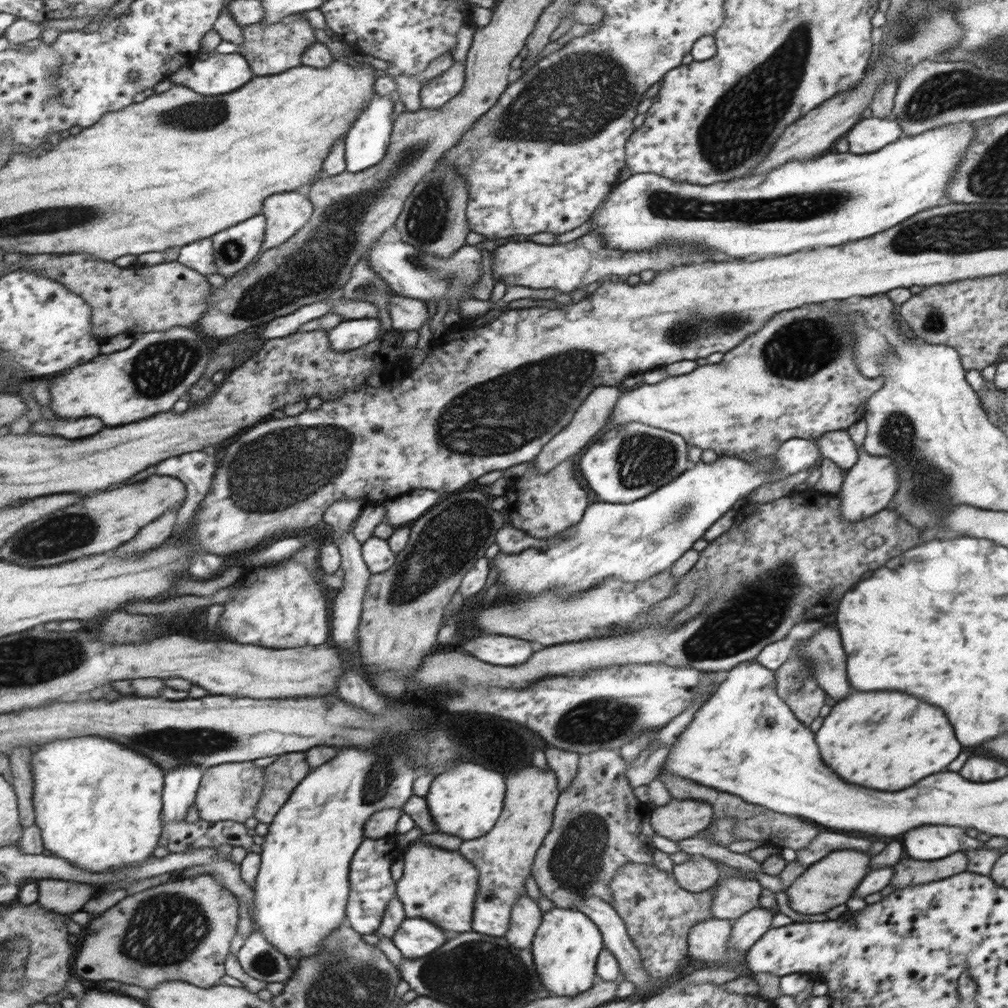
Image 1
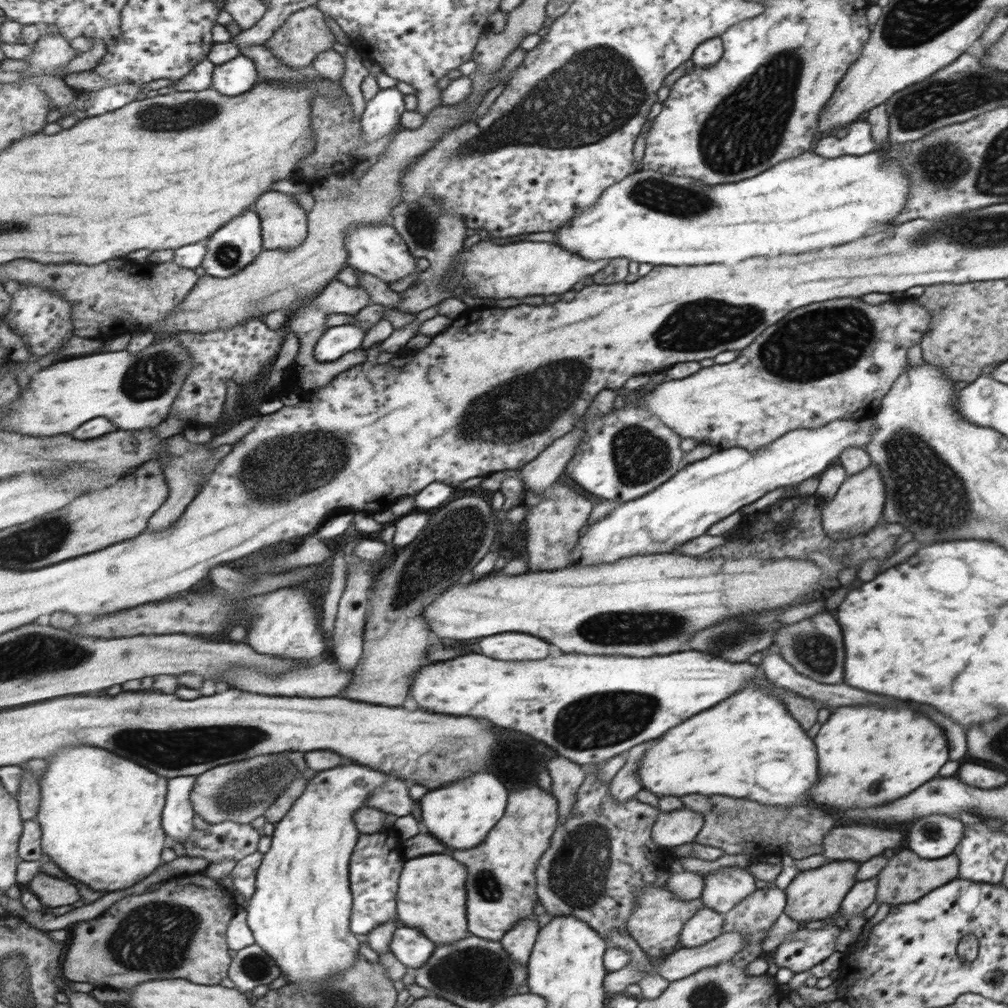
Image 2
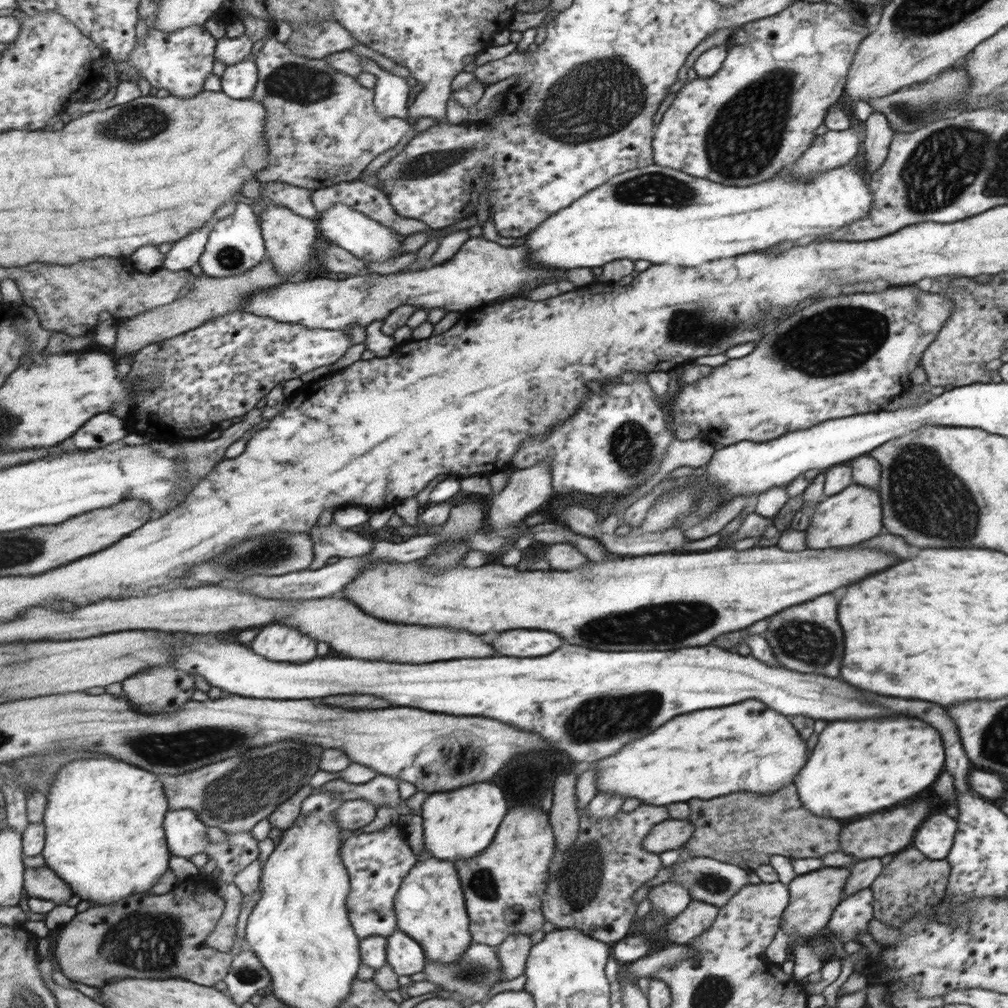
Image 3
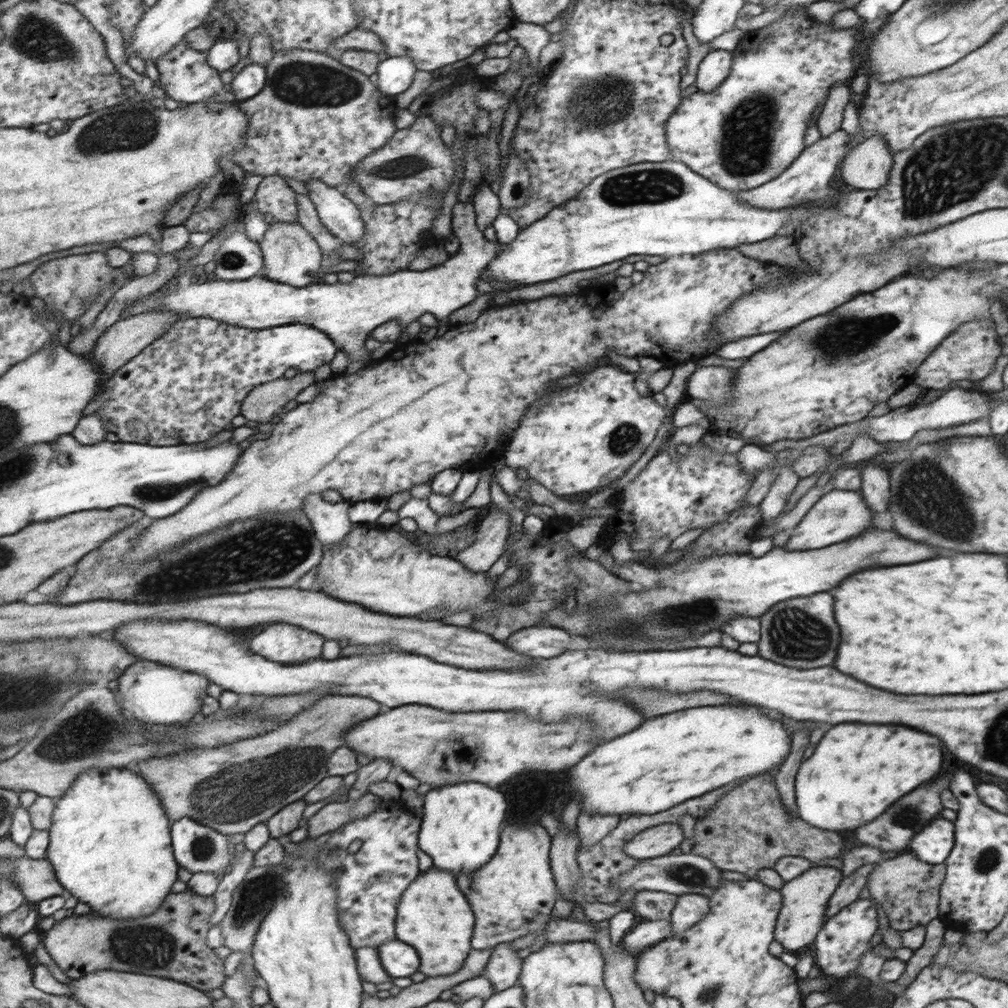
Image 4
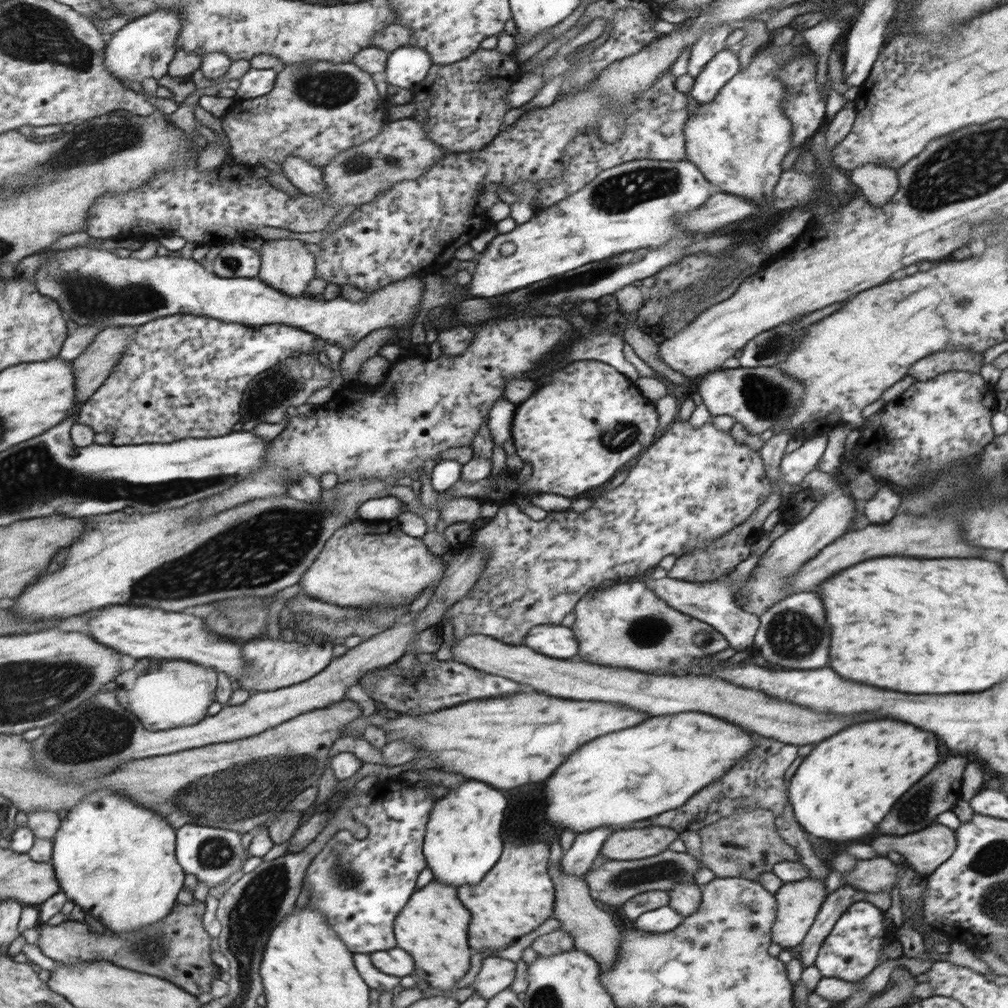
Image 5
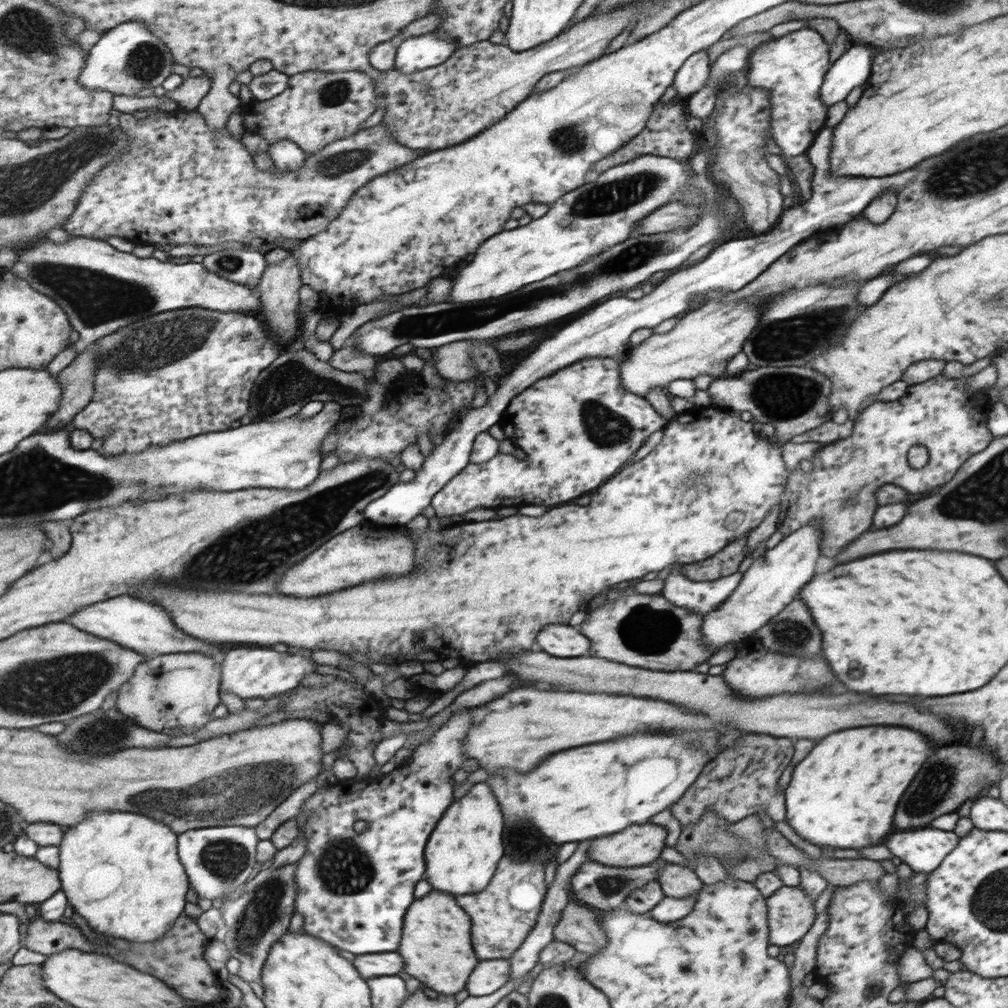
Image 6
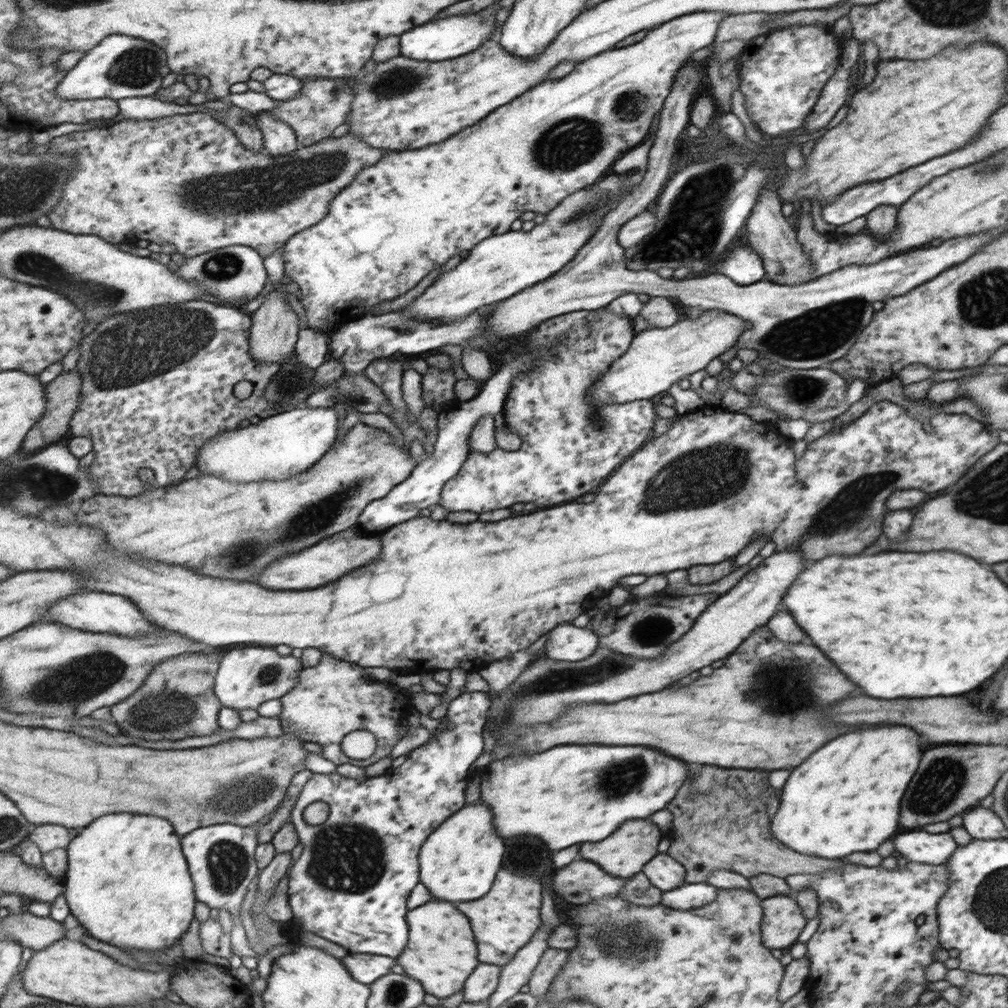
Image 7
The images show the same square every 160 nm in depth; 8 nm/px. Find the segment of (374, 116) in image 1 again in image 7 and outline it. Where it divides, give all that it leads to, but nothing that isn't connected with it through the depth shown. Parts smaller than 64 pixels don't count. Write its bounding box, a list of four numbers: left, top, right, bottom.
[400,12,495,62]

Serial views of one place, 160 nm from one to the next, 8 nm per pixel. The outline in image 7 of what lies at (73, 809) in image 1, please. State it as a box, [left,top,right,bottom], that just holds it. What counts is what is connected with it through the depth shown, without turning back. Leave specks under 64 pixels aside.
[64,814,197,951]

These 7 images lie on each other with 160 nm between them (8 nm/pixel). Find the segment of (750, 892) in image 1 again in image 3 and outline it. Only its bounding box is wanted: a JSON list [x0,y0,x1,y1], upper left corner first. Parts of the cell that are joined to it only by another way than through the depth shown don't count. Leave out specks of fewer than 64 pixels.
[670,857,749,908]

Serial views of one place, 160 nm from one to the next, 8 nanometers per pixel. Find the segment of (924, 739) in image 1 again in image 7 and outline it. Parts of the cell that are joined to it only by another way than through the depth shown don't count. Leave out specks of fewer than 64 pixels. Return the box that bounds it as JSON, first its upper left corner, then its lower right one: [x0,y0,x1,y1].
[770,726,922,858]

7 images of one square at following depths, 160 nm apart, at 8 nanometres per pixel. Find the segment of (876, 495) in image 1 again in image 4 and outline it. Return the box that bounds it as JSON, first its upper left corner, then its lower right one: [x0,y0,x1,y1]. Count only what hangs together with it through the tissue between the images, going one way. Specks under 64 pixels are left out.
[782,489,874,551]

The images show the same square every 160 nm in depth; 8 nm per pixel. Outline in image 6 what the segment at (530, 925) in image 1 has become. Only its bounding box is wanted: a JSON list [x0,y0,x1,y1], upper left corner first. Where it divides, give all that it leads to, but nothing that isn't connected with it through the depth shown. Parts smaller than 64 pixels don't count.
[465,959,509,996]

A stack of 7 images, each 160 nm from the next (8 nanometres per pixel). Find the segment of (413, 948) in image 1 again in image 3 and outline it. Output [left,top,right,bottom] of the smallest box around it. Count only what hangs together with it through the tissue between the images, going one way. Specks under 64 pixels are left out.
[388,930,424,976]

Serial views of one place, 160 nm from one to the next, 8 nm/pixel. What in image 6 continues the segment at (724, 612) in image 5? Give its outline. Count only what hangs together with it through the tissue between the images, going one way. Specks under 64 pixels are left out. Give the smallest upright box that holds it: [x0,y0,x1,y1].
[661,570,743,616]

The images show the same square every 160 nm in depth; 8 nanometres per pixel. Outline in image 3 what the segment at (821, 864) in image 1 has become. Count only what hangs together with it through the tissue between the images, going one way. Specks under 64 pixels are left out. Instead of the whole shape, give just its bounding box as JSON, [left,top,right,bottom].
[782,867,850,942]

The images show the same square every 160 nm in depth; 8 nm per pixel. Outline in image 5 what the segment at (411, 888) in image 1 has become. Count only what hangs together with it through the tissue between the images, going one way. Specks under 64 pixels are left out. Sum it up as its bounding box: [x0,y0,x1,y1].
[398,880,470,993]

